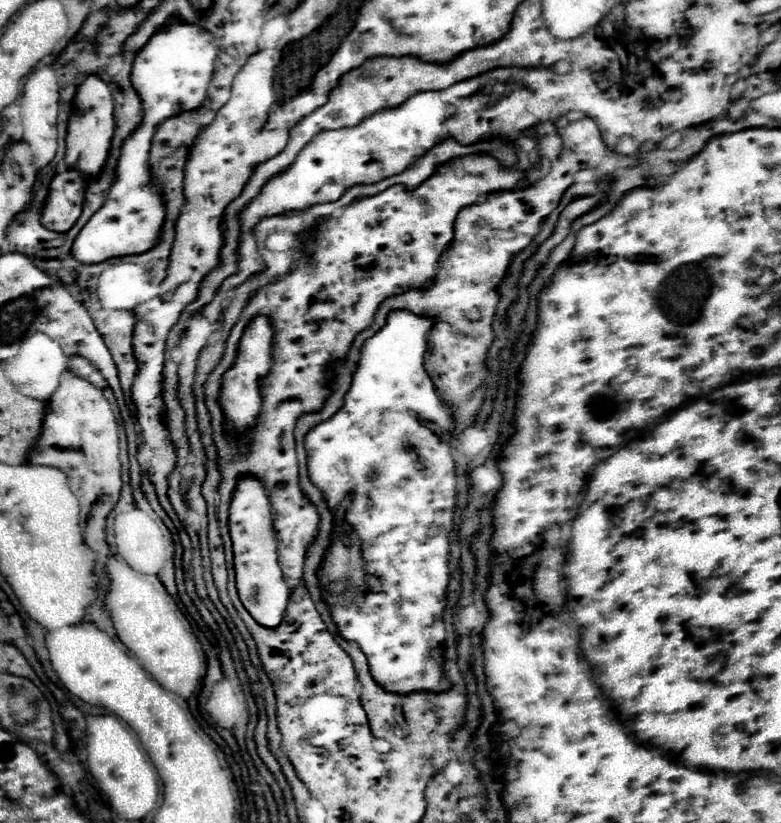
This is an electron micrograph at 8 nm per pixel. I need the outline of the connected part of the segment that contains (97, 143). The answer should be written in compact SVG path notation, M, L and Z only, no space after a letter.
M88 75L74 95L72 111L68 119L68 137L66 137L66 165L78 169L86 177L96 177L108 157L110 139L114 133L114 99L110 87L100 79L100 75Z

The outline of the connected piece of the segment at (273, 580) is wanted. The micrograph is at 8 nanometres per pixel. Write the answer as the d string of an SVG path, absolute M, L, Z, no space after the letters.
M242 475L236 483L236 491L232 493L228 529L234 551L234 571L236 571L236 587L242 605L246 611L260 623L262 627L278 627L284 619L284 611L290 599L290 589L282 577L282 569L278 565L278 541L272 527L272 511L268 489L254 475Z

